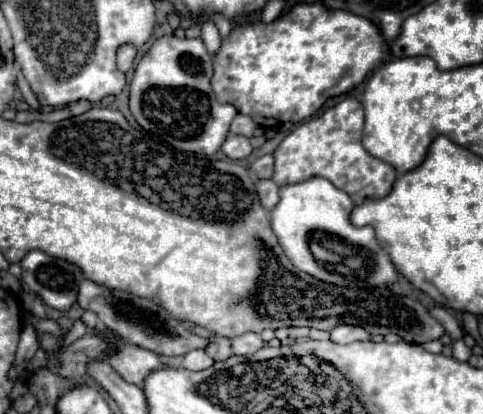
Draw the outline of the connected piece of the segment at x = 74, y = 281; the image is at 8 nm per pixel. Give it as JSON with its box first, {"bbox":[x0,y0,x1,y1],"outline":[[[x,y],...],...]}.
{"bbox":[21,251,85,313],"outline":[[[31,251],[21,261],[23,283],[35,291],[49,307],[67,313],[77,303],[79,281],[85,281],[83,271],[43,251]]]}

